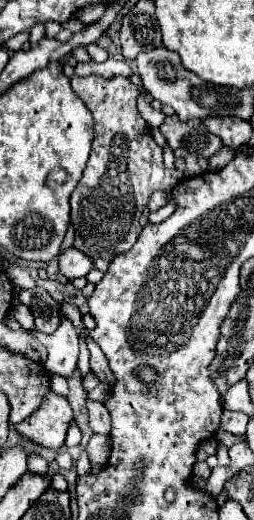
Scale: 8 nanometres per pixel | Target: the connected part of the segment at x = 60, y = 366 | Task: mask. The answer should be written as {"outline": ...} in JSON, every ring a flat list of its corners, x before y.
{"outline":[[67,319,61,321,61,325,53,335,33,331,31,337,47,347,49,357,45,361,45,367,51,375,61,375,65,379,73,377,73,373,77,371,79,343,77,343,77,331]]}

